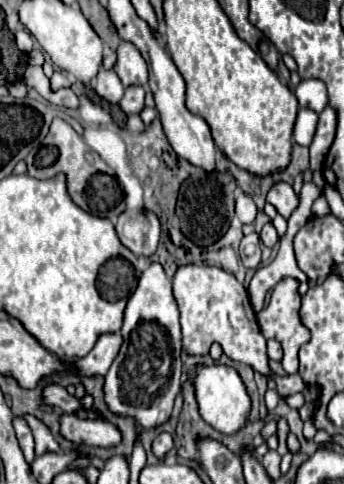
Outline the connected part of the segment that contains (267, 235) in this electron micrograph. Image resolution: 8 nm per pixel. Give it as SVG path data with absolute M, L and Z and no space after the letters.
M272 223L264 225L264 229L262 229L262 233L260 233L260 239L262 239L262 243L264 243L266 247L274 247L274 245L278 243L278 235L276 235L276 229L274 229Z

